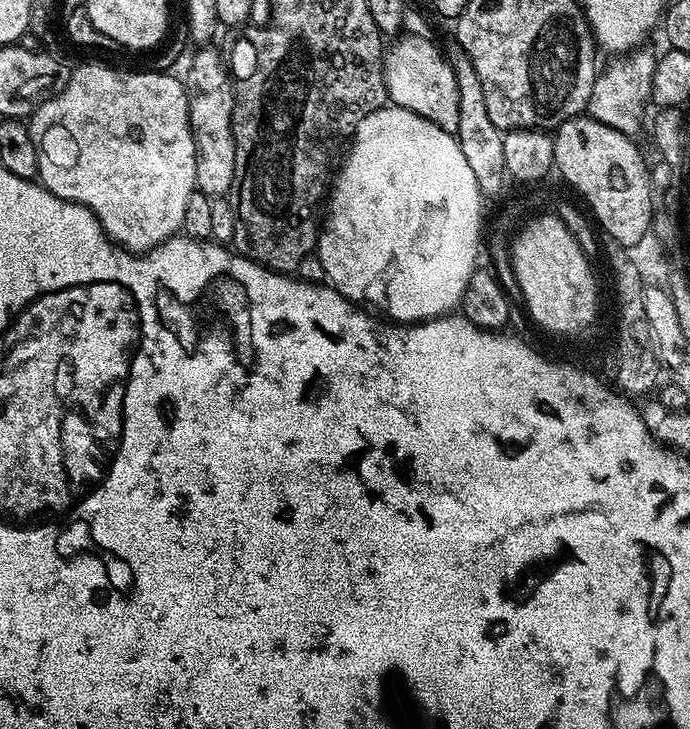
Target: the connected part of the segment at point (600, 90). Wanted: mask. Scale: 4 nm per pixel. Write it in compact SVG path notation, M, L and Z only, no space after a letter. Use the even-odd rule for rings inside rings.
M648 46L609 59L612 61L596 73L596 81L588 99L587 115L606 126L614 126L614 130L622 134L635 137L640 128L640 119L644 116L644 103L649 103L652 94L657 59L657 53L652 53Z

